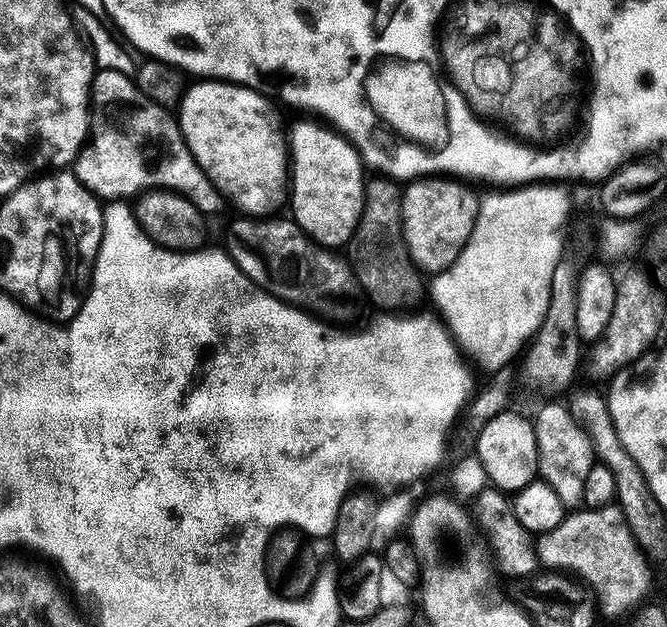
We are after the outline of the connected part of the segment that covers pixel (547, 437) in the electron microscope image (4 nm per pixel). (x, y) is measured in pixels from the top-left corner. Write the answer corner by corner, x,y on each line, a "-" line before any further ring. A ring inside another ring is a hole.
563,403
542,405
540,413
534,416
534,423
538,438
539,479
548,484
558,498
562,498
565,509
579,509
584,503
582,486
586,486
586,474
590,474
590,466
594,462
592,439

